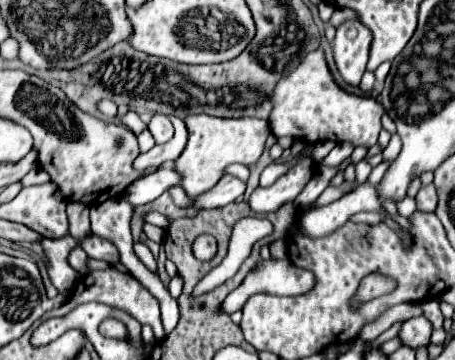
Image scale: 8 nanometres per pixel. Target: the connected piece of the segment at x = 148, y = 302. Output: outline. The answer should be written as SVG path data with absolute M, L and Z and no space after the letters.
M105 268L105 270L97 270L97 272L89 272L87 276L83 276L75 288L73 288L73 294L71 298L67 298L67 302L53 310L53 312L47 312L45 316L47 318L53 318L53 316L65 316L69 310L73 310L75 306L79 304L85 304L85 302L101 302L105 306L111 306L111 308L119 308L127 314L131 314L135 320L139 320L141 324L149 324L157 336L157 340L163 340L163 326L161 326L161 316L159 316L159 300L133 276L133 274L127 274L127 272L119 272L115 268Z

